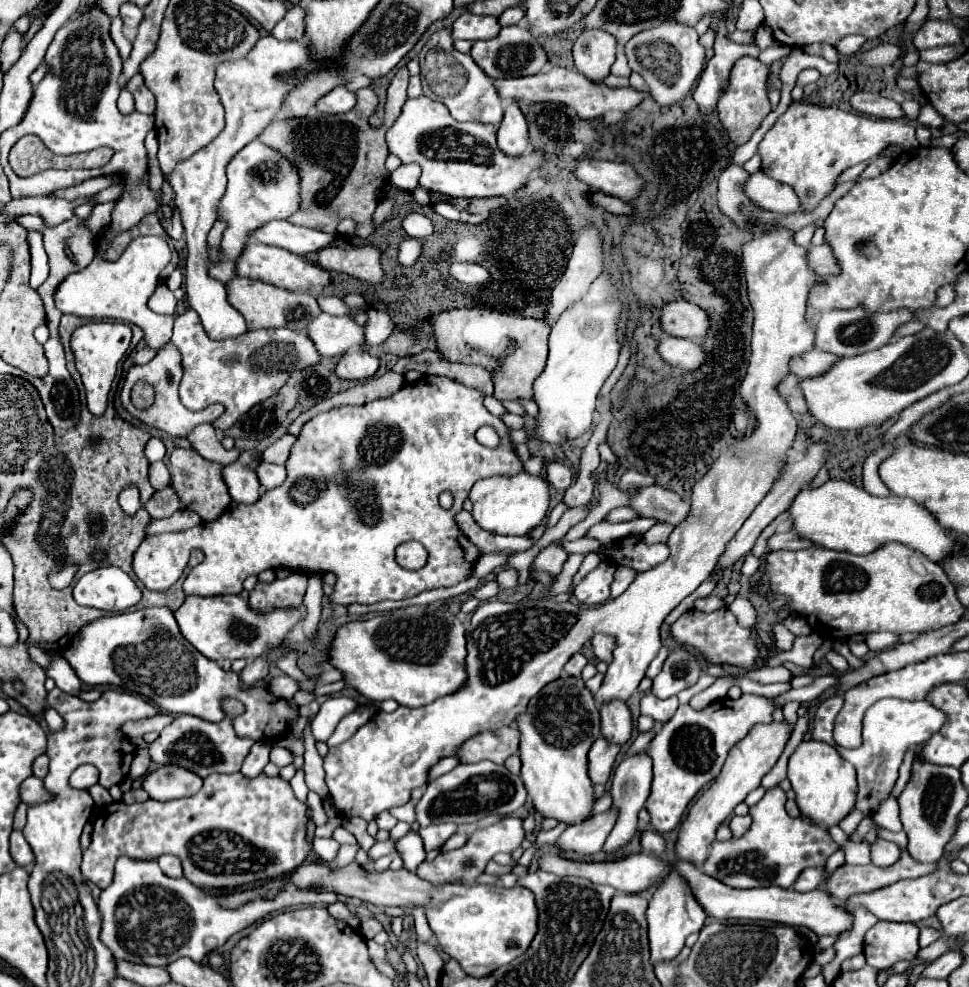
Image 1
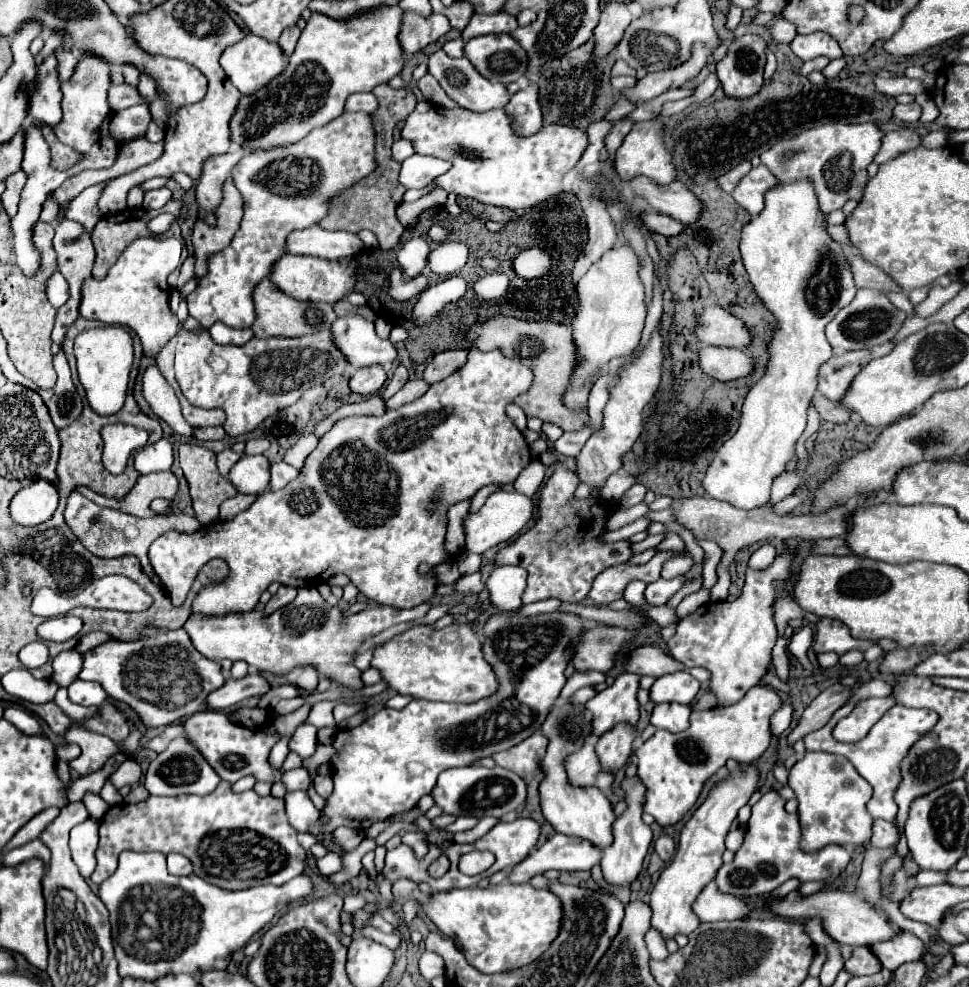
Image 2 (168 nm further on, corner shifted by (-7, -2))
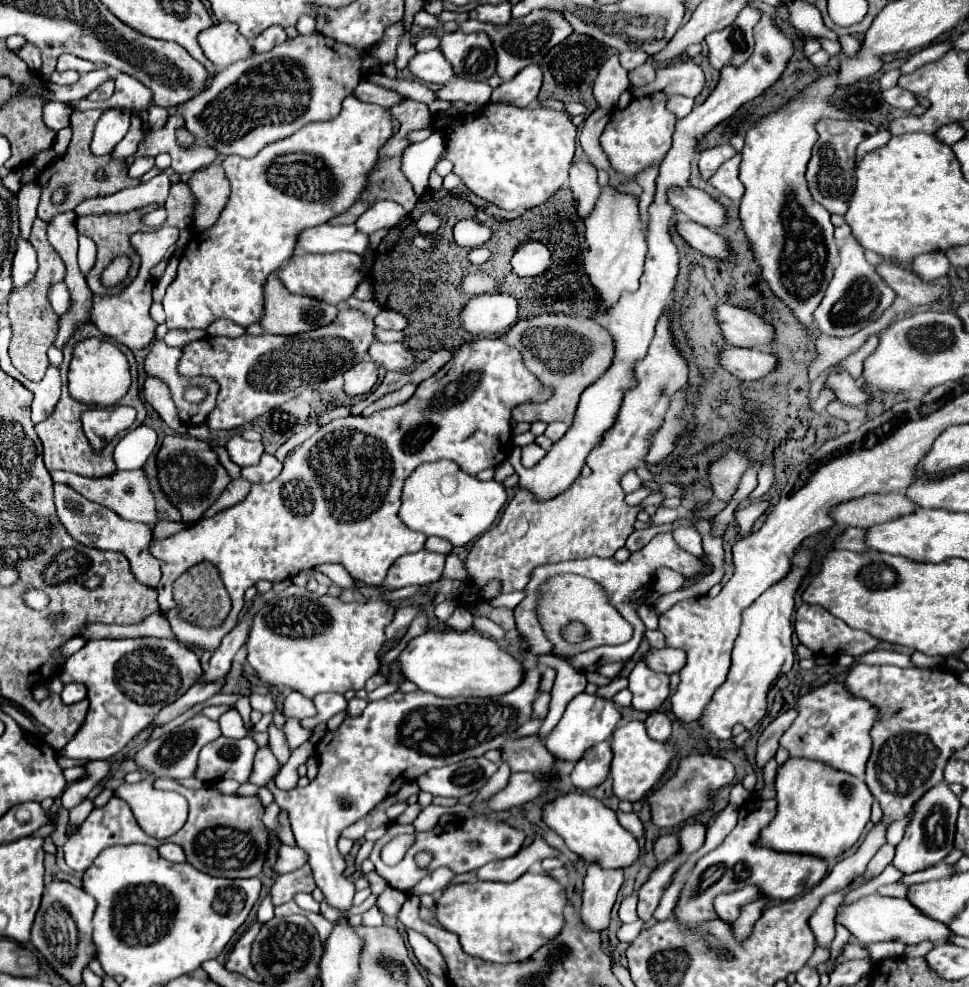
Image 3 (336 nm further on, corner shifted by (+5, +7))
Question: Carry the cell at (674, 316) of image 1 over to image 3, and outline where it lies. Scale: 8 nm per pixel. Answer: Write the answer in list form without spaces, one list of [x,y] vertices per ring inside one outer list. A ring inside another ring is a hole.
[[[717,304],[715,318],[727,344],[745,348],[763,348],[773,340],[773,328],[751,310],[731,304]]]

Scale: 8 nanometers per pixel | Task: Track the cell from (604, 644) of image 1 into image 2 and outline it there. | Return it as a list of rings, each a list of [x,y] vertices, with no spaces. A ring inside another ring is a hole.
[[[643,645],[637,647],[627,663],[627,671],[639,673],[639,675],[651,675],[651,677],[661,677],[667,673],[677,673],[683,671],[685,665],[667,655],[661,647],[653,645]]]

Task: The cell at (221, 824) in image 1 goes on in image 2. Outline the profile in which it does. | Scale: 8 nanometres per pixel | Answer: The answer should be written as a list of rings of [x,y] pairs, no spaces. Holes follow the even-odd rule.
[[[221,781],[219,787],[205,795],[177,795],[177,797],[147,797],[141,803],[129,805],[121,803],[115,807],[109,807],[105,817],[101,819],[99,829],[101,841],[95,853],[97,867],[91,873],[93,883],[105,881],[109,875],[113,875],[117,867],[117,857],[121,851],[161,851],[161,853],[181,853],[193,863],[193,873],[197,877],[203,877],[207,883],[217,885],[221,889],[247,889],[257,885],[283,885],[291,881],[293,877],[301,875],[305,869],[305,849],[297,841],[297,831],[287,823],[283,799],[275,799],[271,795],[259,797],[255,791],[243,791],[233,793],[231,785]]]

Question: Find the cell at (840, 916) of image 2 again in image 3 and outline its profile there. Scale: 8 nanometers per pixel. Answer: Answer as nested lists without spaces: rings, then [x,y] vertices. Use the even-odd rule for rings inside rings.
[[[879,894],[861,896],[851,904],[841,904],[837,908],[835,922],[847,928],[849,934],[861,944],[873,944],[883,940],[901,940],[905,944],[917,944],[923,940],[939,942],[951,934],[951,930],[945,924],[919,914],[919,910],[915,910],[915,906],[909,904],[909,900],[899,900],[899,898],[889,898]]]

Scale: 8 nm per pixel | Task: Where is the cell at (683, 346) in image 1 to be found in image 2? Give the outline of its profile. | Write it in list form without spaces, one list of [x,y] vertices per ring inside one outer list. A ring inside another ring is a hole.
[[[705,345],[699,349],[699,365],[717,381],[735,381],[755,371],[755,357],[741,349]]]

